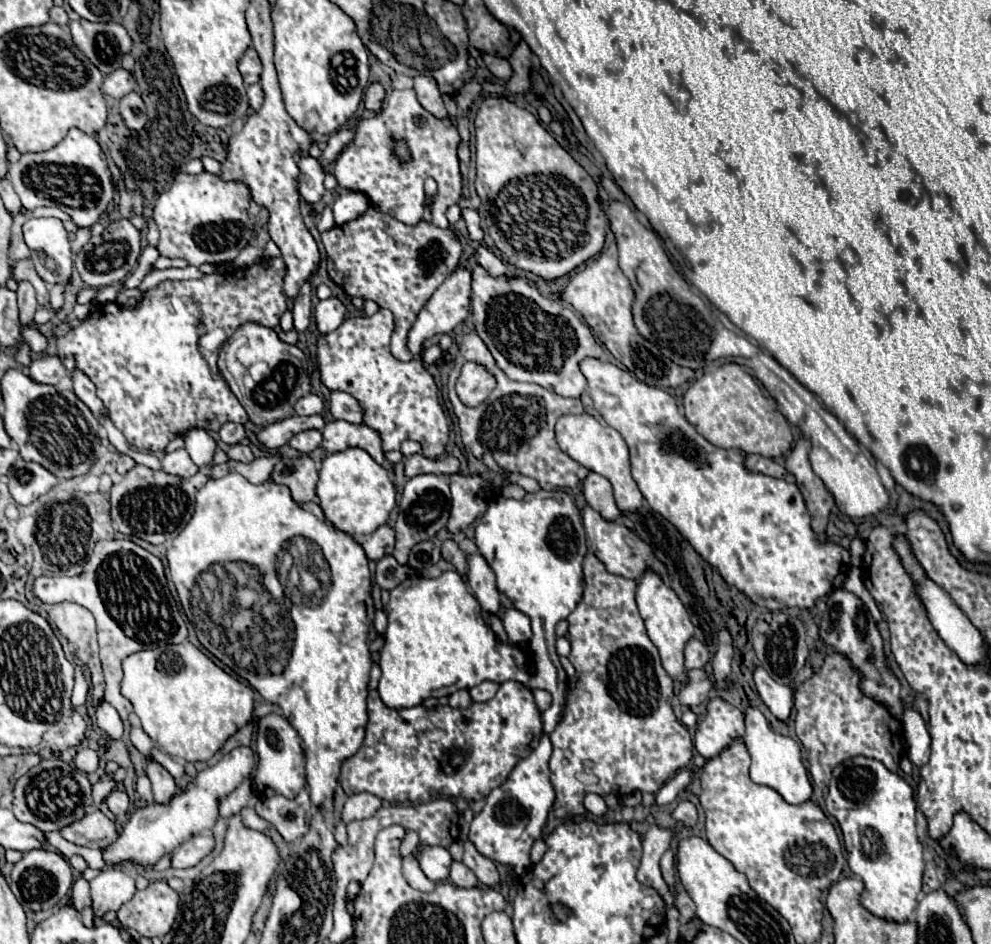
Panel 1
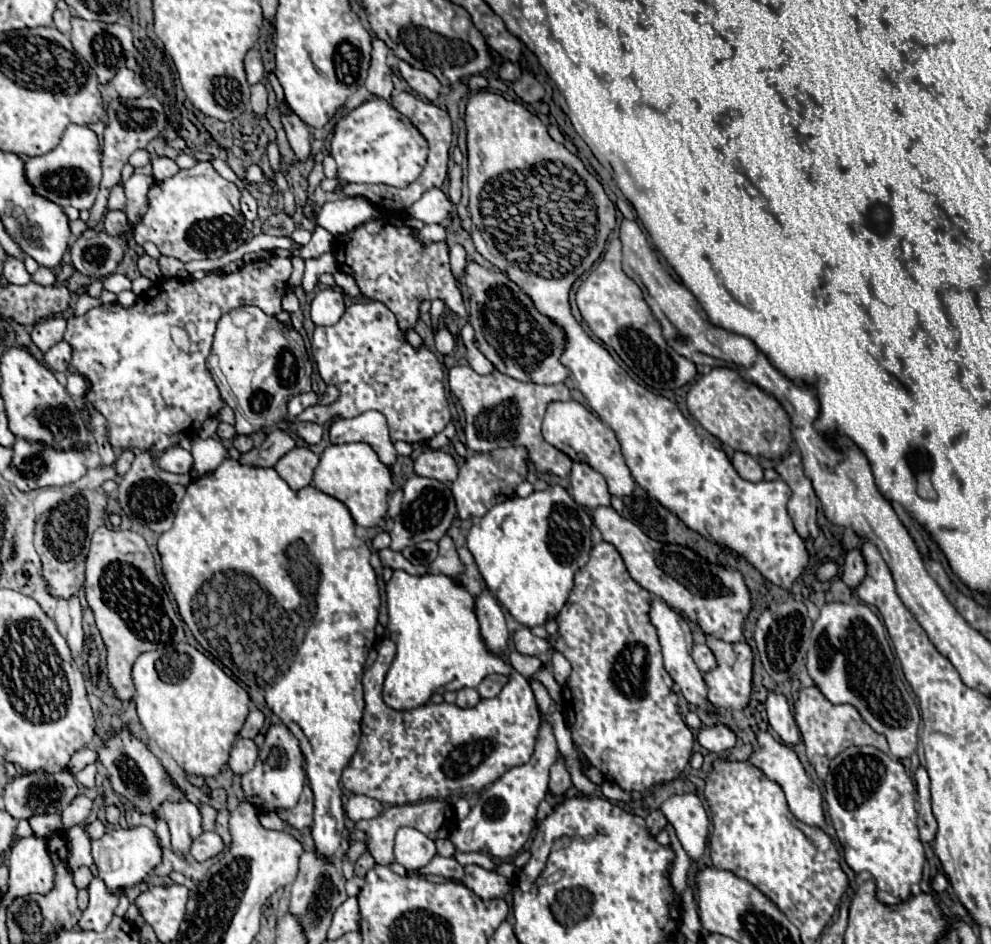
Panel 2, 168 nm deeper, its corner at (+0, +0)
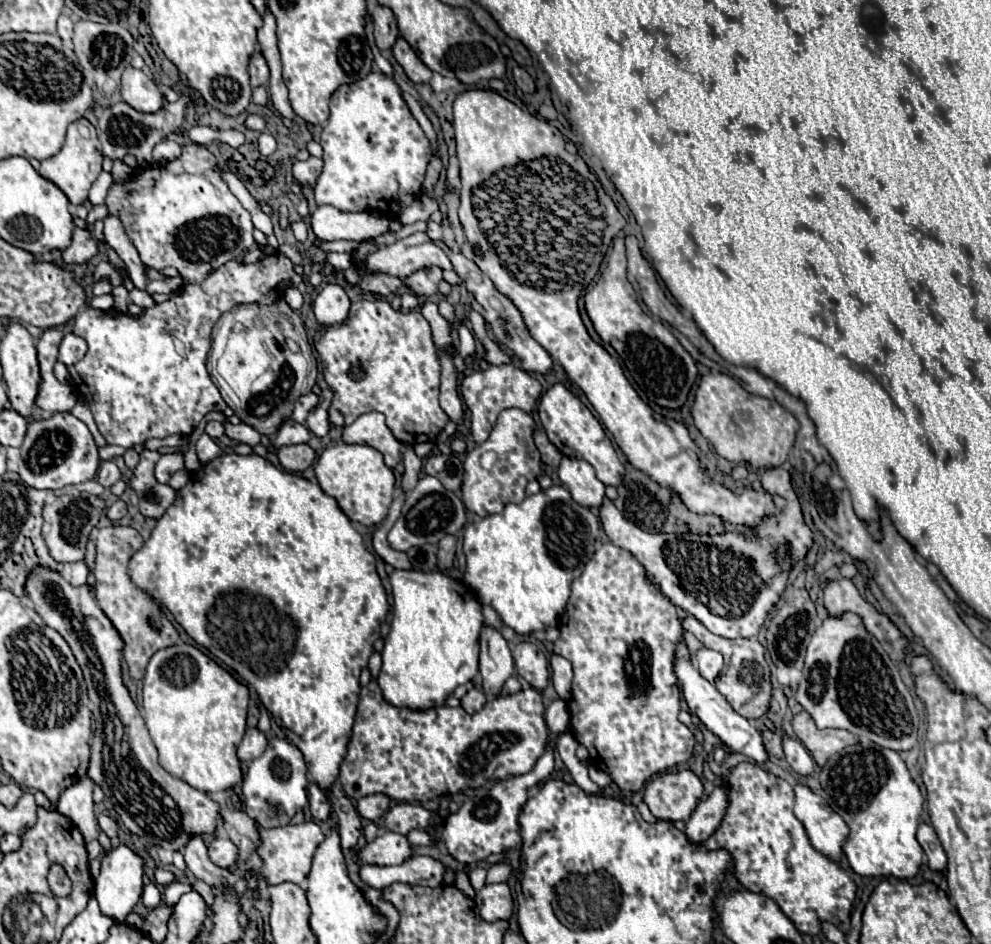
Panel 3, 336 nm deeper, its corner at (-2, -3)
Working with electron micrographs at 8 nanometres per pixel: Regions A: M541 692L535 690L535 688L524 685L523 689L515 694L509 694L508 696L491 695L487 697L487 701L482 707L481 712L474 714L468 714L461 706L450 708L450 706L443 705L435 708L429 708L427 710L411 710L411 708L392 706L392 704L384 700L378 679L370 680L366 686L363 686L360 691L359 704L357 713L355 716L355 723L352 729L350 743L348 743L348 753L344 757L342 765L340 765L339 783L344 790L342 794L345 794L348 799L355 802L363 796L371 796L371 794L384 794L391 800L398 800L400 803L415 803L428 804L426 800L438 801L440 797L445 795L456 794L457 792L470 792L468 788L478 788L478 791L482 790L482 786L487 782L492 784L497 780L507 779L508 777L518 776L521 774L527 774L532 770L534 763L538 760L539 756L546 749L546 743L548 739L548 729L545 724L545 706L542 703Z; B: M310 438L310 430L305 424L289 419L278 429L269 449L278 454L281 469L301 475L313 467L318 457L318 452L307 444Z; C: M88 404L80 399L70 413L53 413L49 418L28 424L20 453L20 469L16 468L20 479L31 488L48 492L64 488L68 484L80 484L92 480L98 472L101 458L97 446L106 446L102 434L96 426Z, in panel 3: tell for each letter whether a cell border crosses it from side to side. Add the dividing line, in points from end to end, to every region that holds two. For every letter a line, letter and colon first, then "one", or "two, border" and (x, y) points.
A: one
B: two, border (306, 443), (283, 445), (277, 452)
C: two, border (70, 413), (86, 425), (93, 441), (97, 445)

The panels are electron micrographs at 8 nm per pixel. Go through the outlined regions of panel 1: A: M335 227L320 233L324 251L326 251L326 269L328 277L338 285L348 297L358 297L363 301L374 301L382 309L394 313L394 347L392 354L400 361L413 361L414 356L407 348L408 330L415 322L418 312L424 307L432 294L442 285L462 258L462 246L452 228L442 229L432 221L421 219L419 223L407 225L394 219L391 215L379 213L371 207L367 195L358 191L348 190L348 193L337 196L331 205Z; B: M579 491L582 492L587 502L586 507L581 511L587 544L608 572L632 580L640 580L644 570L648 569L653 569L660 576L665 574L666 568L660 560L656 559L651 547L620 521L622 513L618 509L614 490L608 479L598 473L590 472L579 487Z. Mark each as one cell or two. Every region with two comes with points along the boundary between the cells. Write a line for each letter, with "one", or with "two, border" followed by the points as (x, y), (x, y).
A: two, border (370, 207), (357, 217), (336, 226)
B: two, border (586, 504), (591, 506), (603, 518), (610, 521), (619, 521)

